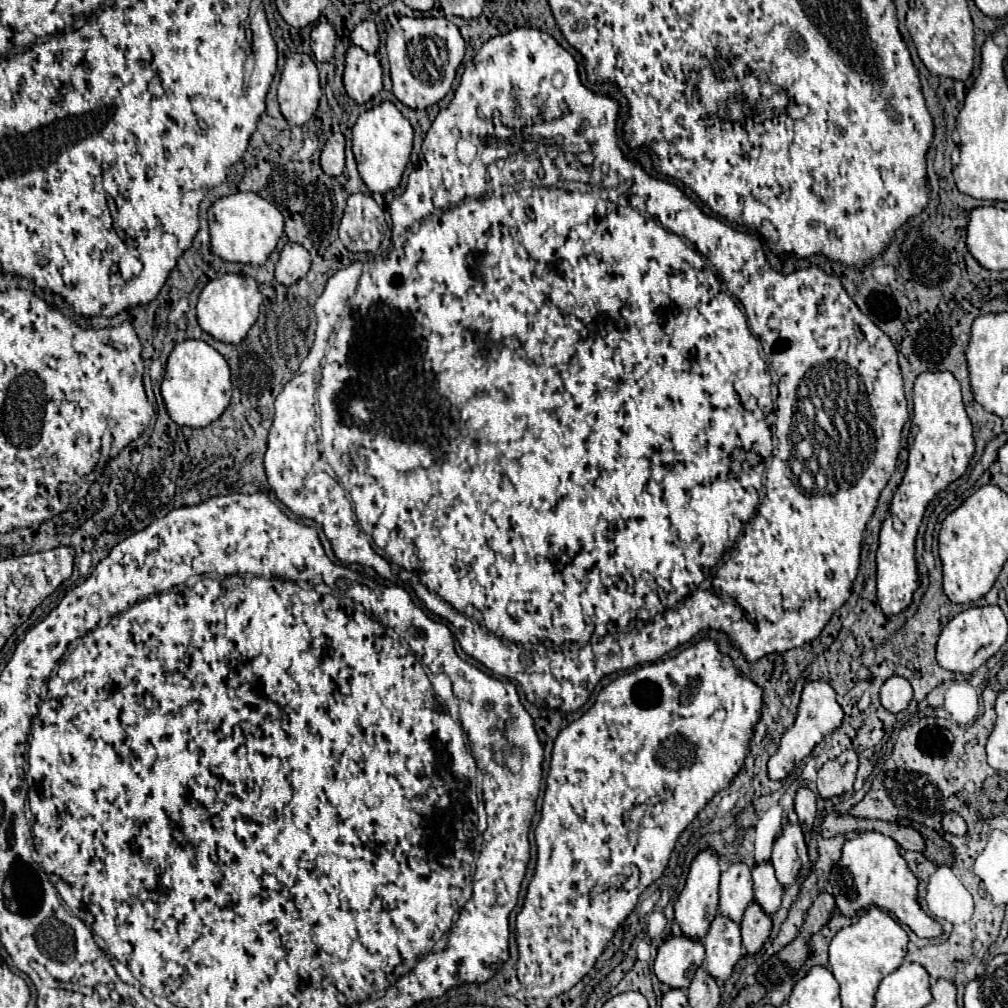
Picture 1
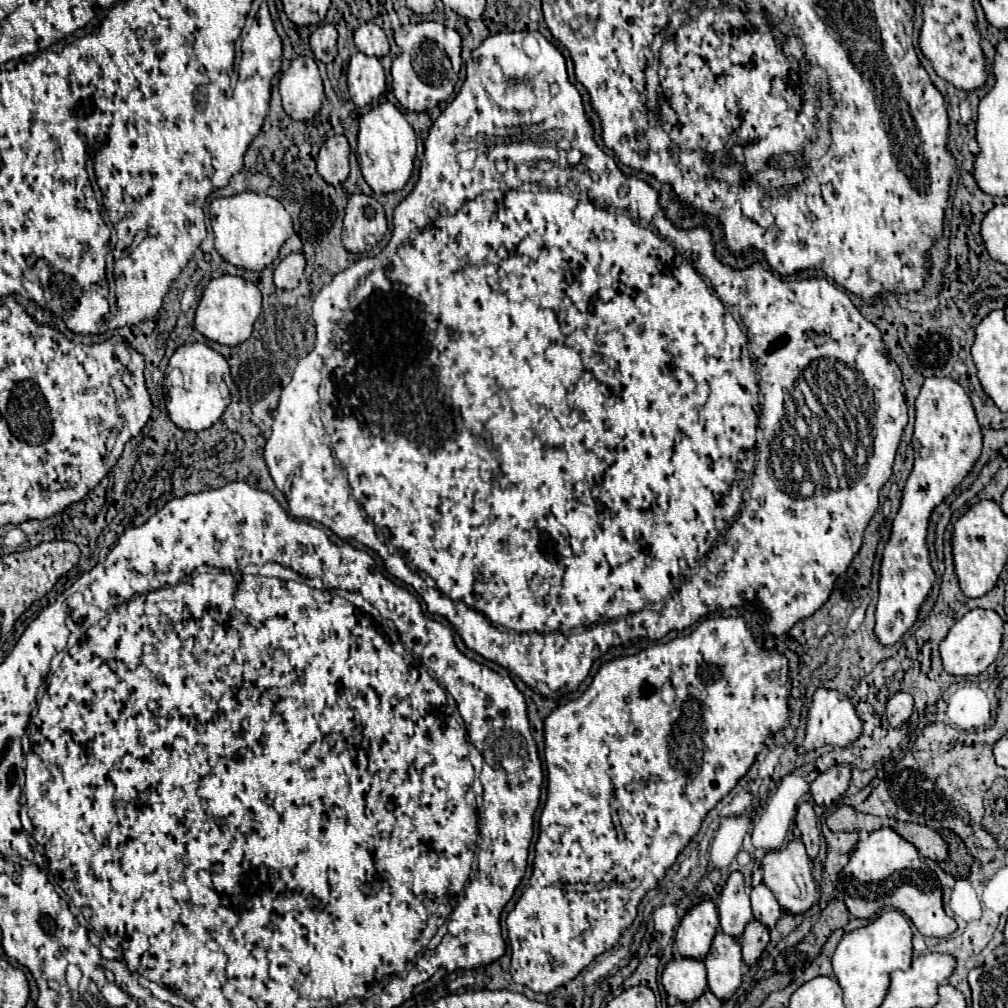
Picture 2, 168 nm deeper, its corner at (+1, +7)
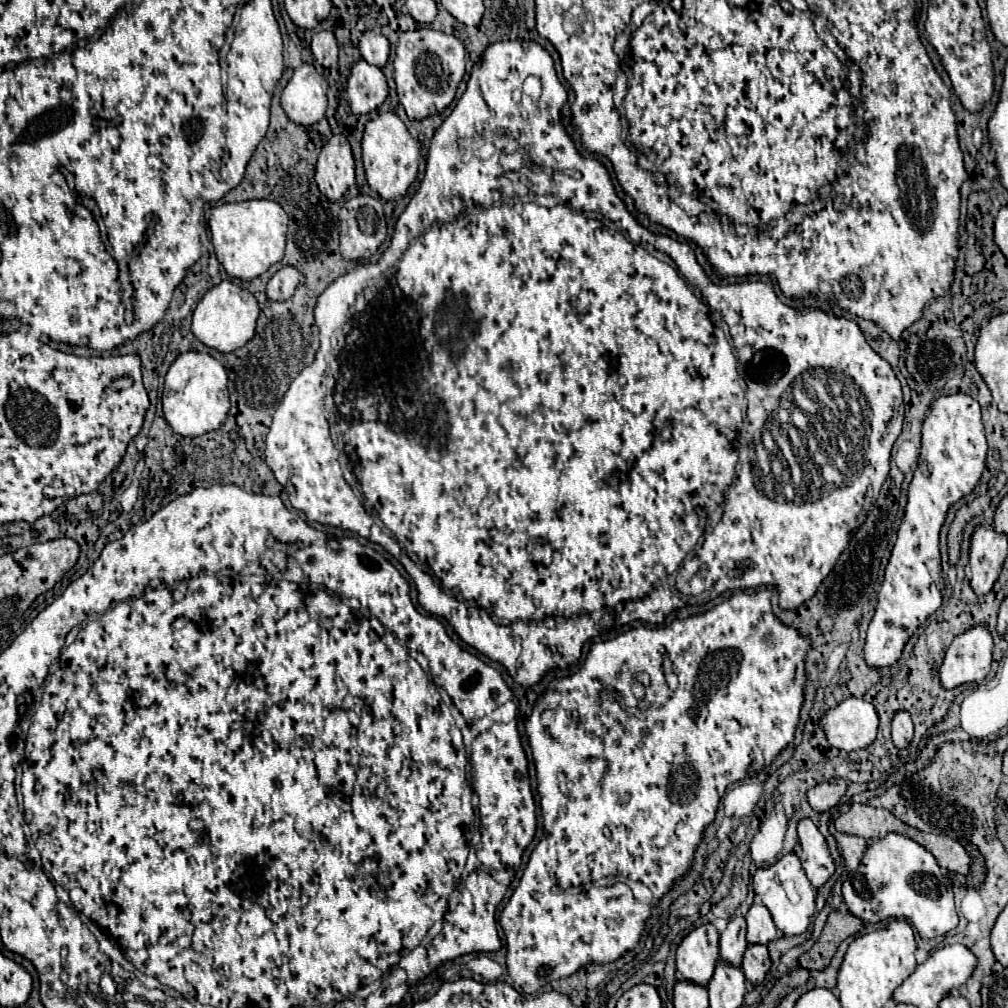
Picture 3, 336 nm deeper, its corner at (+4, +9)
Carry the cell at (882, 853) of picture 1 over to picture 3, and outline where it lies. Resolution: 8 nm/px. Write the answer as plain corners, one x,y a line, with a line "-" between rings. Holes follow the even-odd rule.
889,833
885,839
869,845
859,869
843,883
843,899
847,909
865,923
909,919
921,939
941,937
959,923
953,889
941,877
937,859
913,839
897,833

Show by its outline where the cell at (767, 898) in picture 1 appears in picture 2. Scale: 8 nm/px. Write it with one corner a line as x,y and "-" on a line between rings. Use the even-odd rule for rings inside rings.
758,883
750,889
750,899
754,917
766,927
774,927
780,917
780,905
776,905
776,897
772,897
772,891
764,883

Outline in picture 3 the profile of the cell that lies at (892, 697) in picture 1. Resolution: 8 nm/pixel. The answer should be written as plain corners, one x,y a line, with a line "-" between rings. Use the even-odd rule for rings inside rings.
907,711
895,713
893,723
891,723
891,735
893,735
893,743
895,743
897,749
905,749
911,743
913,723
911,723
911,717
909,717

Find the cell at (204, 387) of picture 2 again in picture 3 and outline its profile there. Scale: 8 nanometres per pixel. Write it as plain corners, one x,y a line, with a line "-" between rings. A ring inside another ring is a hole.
181,353
169,367
163,389
163,413
171,429
183,437
199,437
203,433
219,429
229,409
231,403
225,367
207,353

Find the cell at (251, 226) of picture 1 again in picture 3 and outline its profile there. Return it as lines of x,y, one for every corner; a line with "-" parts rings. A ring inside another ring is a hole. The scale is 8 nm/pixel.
253,199
213,207
209,213
211,243
227,275
239,281
253,281
271,265
279,263
285,253
287,223
289,223
287,213
281,209
279,203
269,199

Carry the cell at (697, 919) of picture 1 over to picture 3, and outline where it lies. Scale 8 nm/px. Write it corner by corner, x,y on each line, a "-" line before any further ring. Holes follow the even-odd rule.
713,925
691,931
677,949
679,975
695,985
707,987
719,959
719,933

